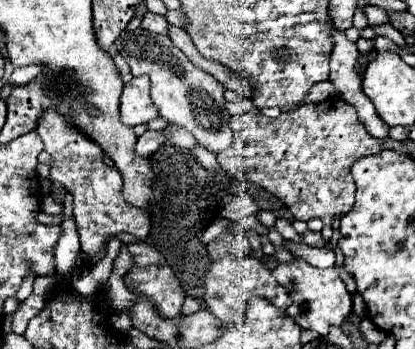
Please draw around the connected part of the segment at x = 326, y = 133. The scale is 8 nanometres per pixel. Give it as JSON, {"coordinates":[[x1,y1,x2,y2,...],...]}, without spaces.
{"coordinates":[[331,97,317,105,301,105,295,111,281,113,277,119,269,119,257,113,243,113,231,117,229,127,233,131,233,141,225,151,217,153,219,167,237,179,257,183,281,199,299,221,317,217,325,225,331,225,335,219,343,217,355,203,355,183,351,177,353,163,365,155,377,155,383,151,381,141,375,139,359,121,355,107,341,97]]}

